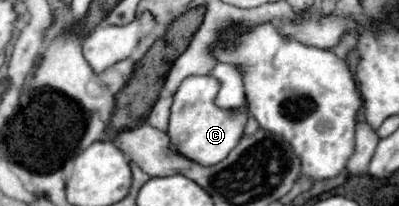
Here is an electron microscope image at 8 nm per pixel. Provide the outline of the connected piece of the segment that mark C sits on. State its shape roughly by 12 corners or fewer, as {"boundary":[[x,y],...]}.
{"boundary":[[218,81],[174,93],[170,149],[212,167],[242,139],[246,109],[214,105]]}

